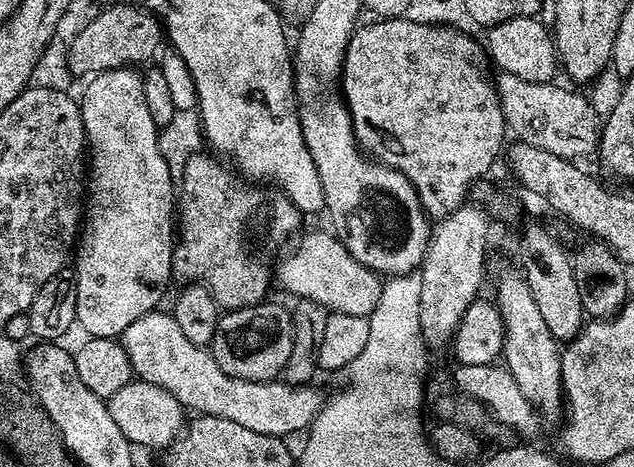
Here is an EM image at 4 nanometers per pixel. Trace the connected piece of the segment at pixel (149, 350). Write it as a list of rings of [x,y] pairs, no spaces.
[[[157,309],[149,315],[138,317],[138,321],[134,321],[134,325],[127,327],[124,334],[119,336],[119,341],[126,349],[126,357],[130,357],[132,373],[136,379],[144,379],[147,383],[166,389],[166,393],[174,396],[189,412],[226,417],[226,421],[238,421],[238,425],[246,425],[246,429],[254,429],[254,433],[289,437],[288,435],[294,434],[295,431],[307,432],[326,402],[325,396],[320,396],[312,385],[293,387],[292,384],[283,381],[259,383],[222,373],[211,350],[194,345],[194,341],[184,336],[176,318],[164,309]]]

